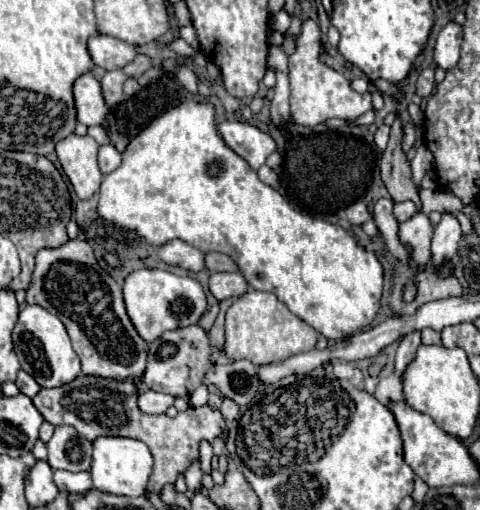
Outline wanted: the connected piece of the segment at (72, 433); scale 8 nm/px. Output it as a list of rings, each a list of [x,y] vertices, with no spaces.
[[[56,426],[54,436],[46,444],[48,464],[54,470],[82,472],[90,470],[92,462],[92,442],[82,438],[72,426]]]

